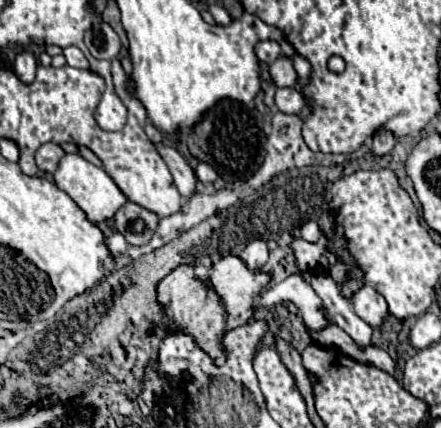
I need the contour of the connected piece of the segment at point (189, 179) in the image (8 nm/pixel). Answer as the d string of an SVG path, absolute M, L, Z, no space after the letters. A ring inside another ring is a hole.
M158 144L156 148L158 148L160 156L164 158L164 162L168 164L170 174L172 174L172 178L174 178L174 184L176 184L180 196L186 198L186 200L190 200L190 196L196 194L196 174L194 174L194 170L192 170L192 168L188 166L188 162L178 154L176 148L164 146L164 144Z

